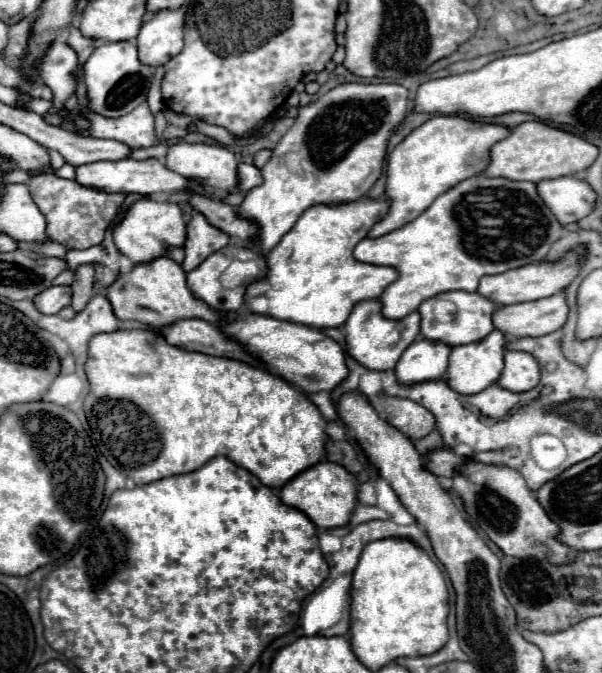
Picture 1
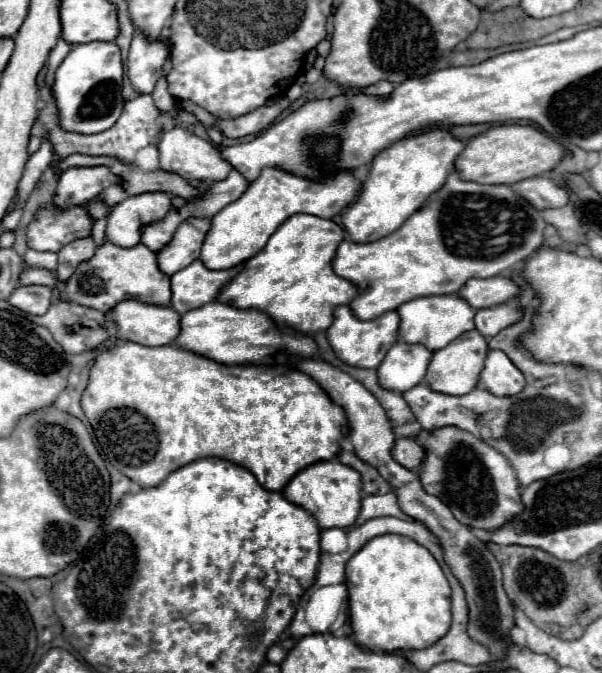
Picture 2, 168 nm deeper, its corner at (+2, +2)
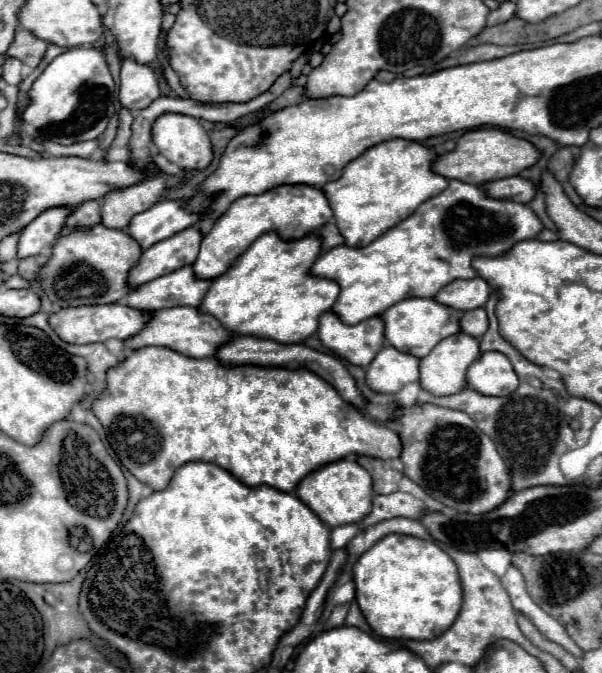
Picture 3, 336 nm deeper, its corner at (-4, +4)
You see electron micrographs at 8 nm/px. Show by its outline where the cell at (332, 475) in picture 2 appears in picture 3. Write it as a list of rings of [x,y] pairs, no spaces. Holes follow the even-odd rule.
[[[334,461],[328,463],[316,471],[312,471],[310,475],[306,475],[298,489],[296,495],[330,527],[338,527],[338,525],[348,525],[348,523],[358,523],[360,519],[364,519],[370,509],[372,509],[372,479],[370,473],[360,467],[356,461]]]

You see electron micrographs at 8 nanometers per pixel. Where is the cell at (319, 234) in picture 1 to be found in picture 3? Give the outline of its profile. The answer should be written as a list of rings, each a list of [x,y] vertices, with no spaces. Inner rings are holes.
[[[276,231],[258,237],[236,263],[210,285],[200,311],[214,315],[234,335],[256,335],[280,343],[302,343],[316,333],[320,315],[330,311],[340,295],[340,285],[312,275],[312,265],[322,251],[322,237],[308,233],[300,239],[282,239]]]

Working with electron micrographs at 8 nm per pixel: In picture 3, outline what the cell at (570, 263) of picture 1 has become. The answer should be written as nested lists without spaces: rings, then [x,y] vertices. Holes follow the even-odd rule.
[[[474,277],[468,281],[454,281],[436,295],[438,303],[460,311],[482,307],[488,299],[490,299],[490,285],[482,277]]]

